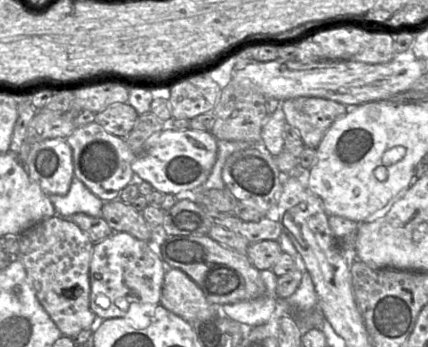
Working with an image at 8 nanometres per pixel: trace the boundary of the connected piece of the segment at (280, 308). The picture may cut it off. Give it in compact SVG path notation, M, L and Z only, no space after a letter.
M272 269L264 270L260 272L261 280L265 285L265 292L259 298L241 301L230 305L225 305L222 307L223 313L230 319L240 322L248 327L254 327L262 325L271 321L271 319L276 319L278 321L278 330L279 330L279 321L283 314L291 314L288 312L290 309L287 305L287 302L284 299L279 299L276 296L276 281L277 277L273 273Z

